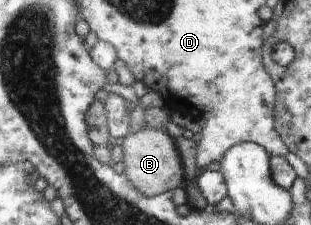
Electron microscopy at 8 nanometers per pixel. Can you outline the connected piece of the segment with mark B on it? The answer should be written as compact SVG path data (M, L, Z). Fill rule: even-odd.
M152 127L140 128L135 134L127 134L122 142L123 174L133 186L145 196L159 196L161 193L173 191L178 186L186 186L187 176L183 170L180 154L175 139L167 132L153 130Z

